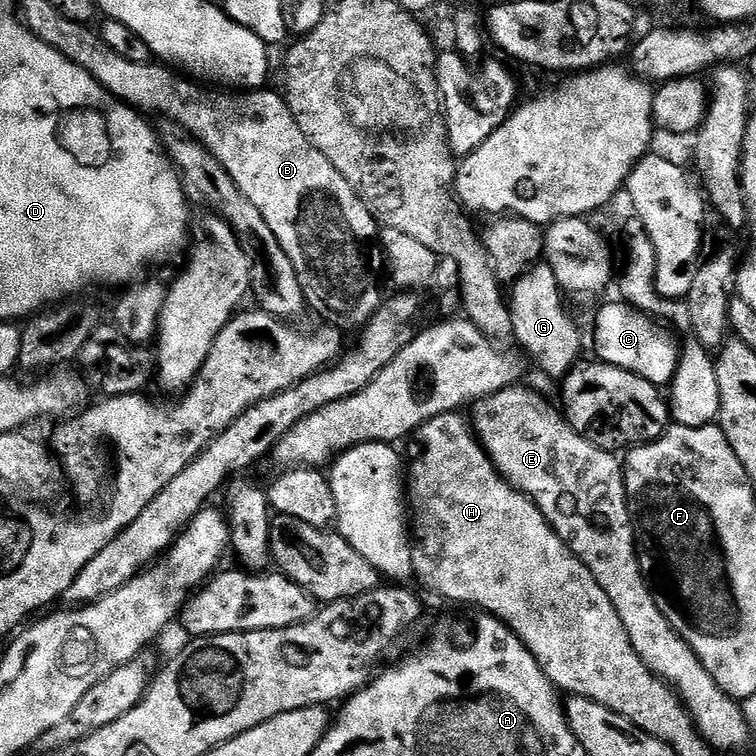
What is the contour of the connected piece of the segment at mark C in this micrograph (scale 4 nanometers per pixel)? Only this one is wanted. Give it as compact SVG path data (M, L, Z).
M623 300L604 305L596 316L594 326L595 356L601 363L630 370L657 386L669 385L681 357L681 345L665 325L647 316Z

